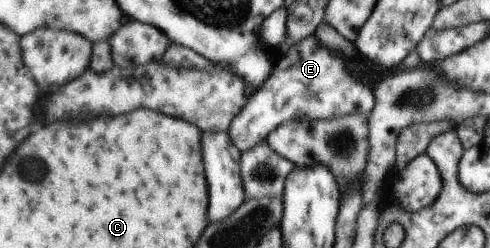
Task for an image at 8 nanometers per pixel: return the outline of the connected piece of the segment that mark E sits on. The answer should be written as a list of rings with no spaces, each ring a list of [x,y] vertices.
[[[315,35],[298,41],[282,59],[280,73],[276,73],[272,81],[264,83],[264,89],[258,89],[247,99],[246,107],[228,127],[228,134],[243,153],[256,147],[279,125],[292,119],[336,119],[354,113],[370,117],[376,105],[373,89],[350,71],[344,59],[336,51],[324,47]]]

